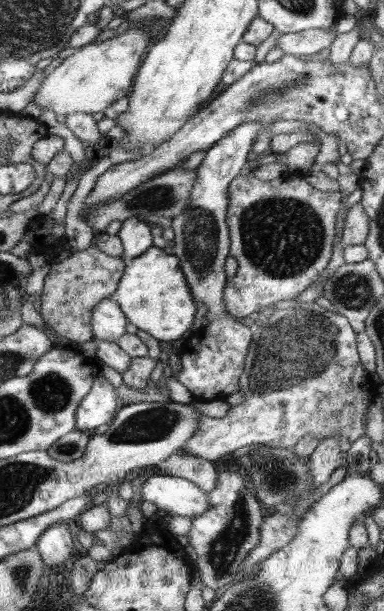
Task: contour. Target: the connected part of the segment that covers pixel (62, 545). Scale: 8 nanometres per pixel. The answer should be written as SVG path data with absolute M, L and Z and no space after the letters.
M67 521L49 526L36 541L36 549L42 556L48 572L60 564L72 561L79 555L75 551L73 534L69 531Z

